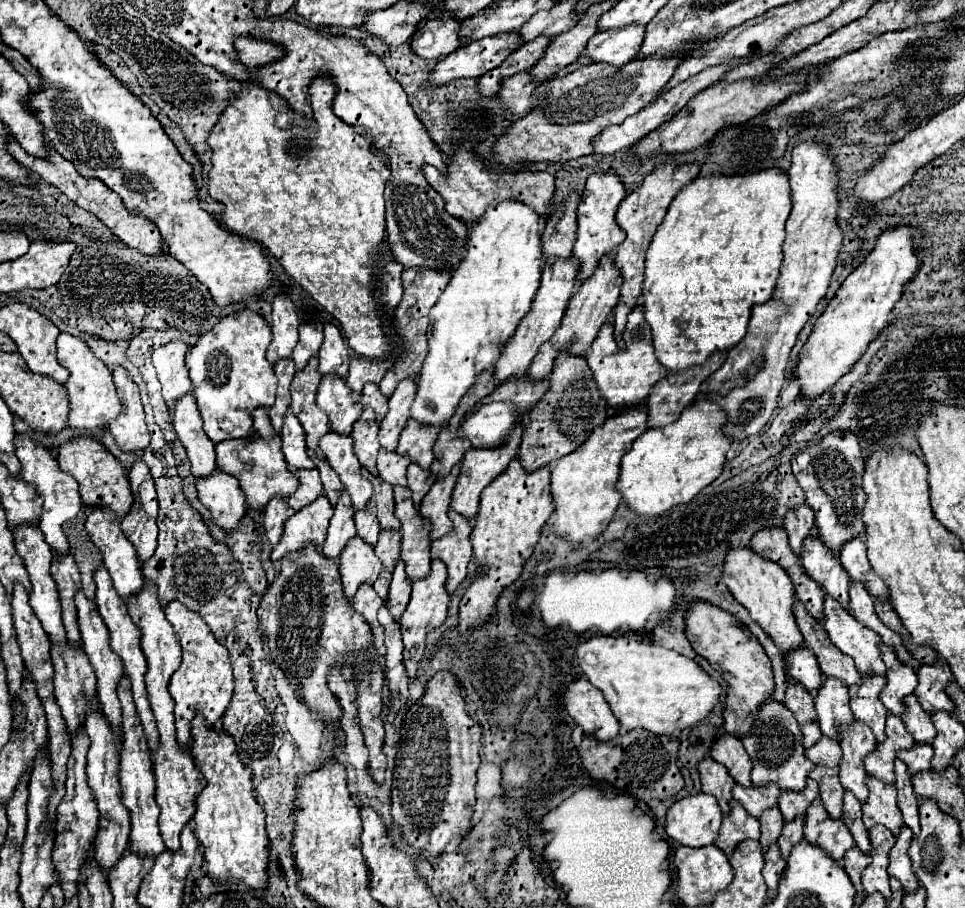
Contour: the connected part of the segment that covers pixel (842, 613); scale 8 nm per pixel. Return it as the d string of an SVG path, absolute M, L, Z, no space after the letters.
M832 596L824 598L824 628L830 640L844 654L854 658L862 676L886 674L880 652L880 636L874 634L874 630L868 630L864 624L856 622L856 618L852 618L852 614Z

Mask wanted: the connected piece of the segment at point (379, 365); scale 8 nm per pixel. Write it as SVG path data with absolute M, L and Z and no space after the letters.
M386 358L386 360L350 360L350 374L348 374L346 382L352 390L362 392L362 386L366 382L378 384L392 364L394 362L390 358Z

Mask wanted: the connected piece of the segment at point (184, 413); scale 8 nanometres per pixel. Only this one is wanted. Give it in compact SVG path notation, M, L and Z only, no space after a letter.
M192 392L184 394L184 398L176 402L174 428L192 462L192 474L196 478L212 474L212 470L216 468L214 442L202 430L200 410L196 406L196 398L192 398Z

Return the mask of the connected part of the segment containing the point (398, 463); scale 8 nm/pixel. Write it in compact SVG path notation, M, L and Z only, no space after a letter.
M380 448L378 450L378 472L380 472L380 478L392 486L406 486L406 468L408 468L410 460L396 454L396 452L390 452L390 450L384 450Z

